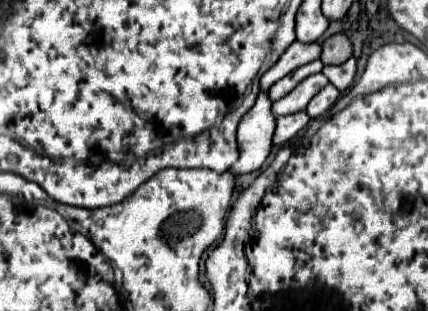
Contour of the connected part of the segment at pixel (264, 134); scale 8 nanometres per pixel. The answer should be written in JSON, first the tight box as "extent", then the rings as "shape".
{"extent":[231,92,275,174],"shape":[[[259,92],[255,106],[241,118],[237,130],[239,160],[231,166],[233,174],[247,174],[259,170],[271,152],[271,136],[275,132],[275,116],[271,112],[271,98]]]}

